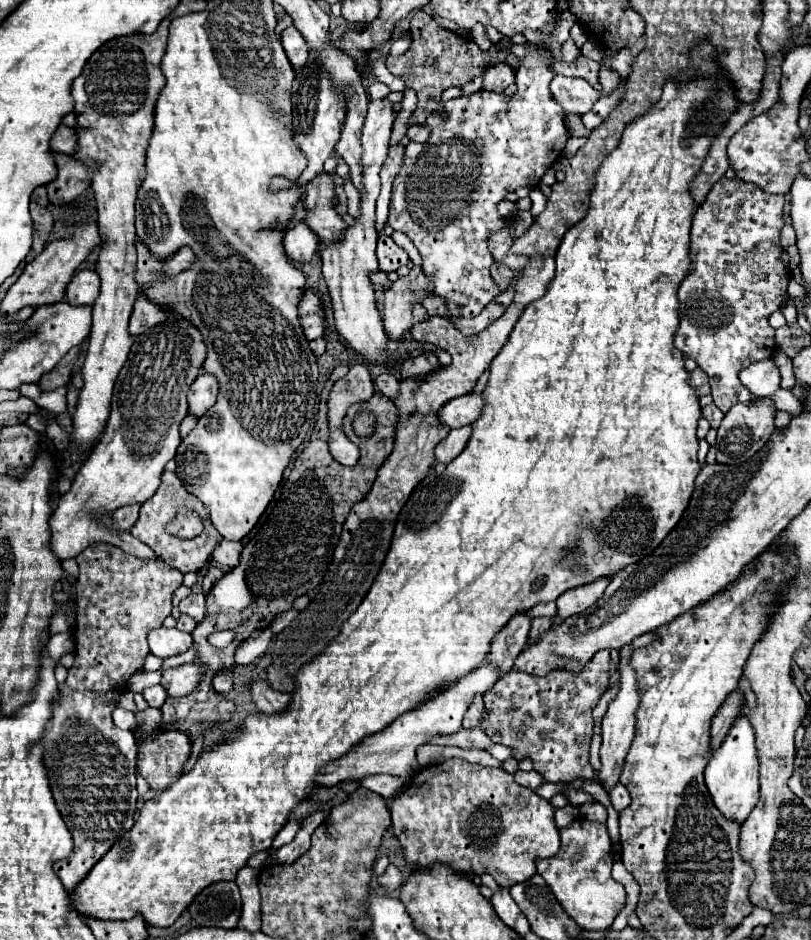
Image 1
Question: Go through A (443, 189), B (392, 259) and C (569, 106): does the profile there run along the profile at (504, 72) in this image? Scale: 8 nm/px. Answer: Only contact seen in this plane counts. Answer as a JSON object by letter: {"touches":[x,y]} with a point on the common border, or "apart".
{"A":{"touches":[492,91]},"B":"apart","C":"apart"}

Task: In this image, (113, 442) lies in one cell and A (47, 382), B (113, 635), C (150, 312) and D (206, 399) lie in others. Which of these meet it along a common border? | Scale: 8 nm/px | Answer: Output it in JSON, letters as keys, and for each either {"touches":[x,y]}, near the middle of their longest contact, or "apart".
{"A":"apart","B":{"touches":[118,547]},"C":{"touches":[150,328]},"D":{"touches":[188,391]}}

